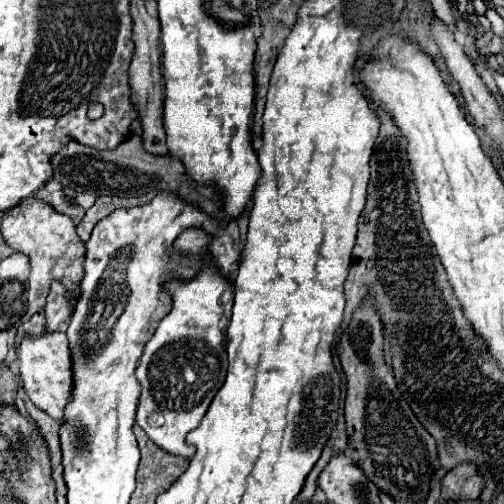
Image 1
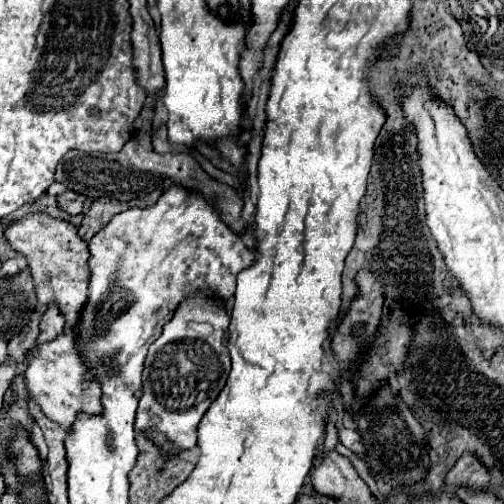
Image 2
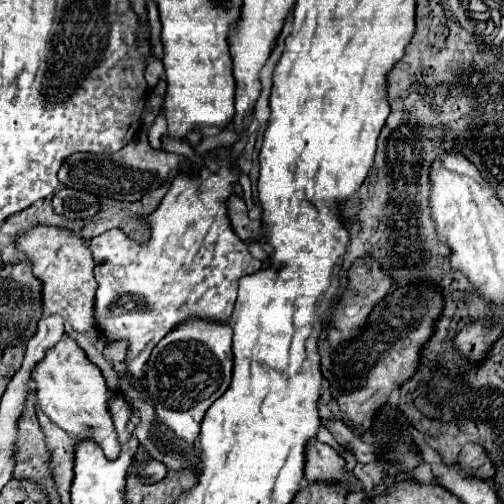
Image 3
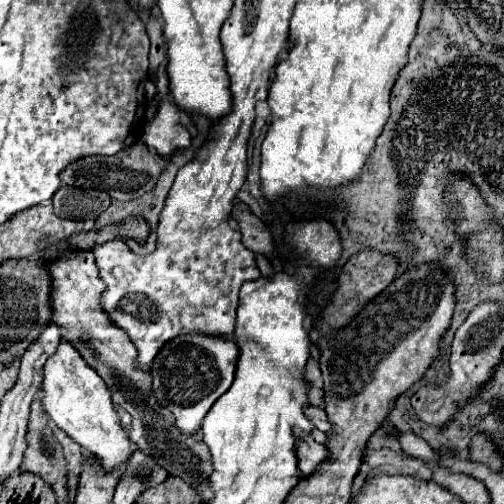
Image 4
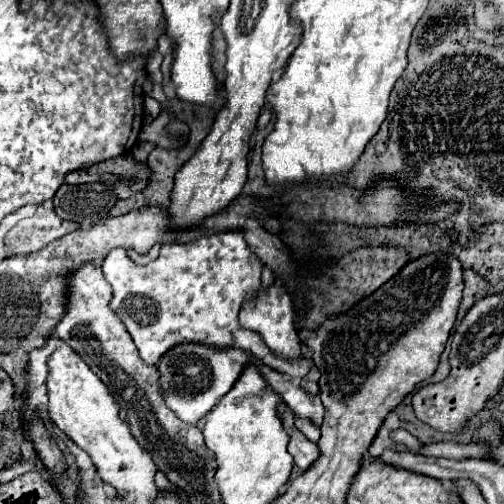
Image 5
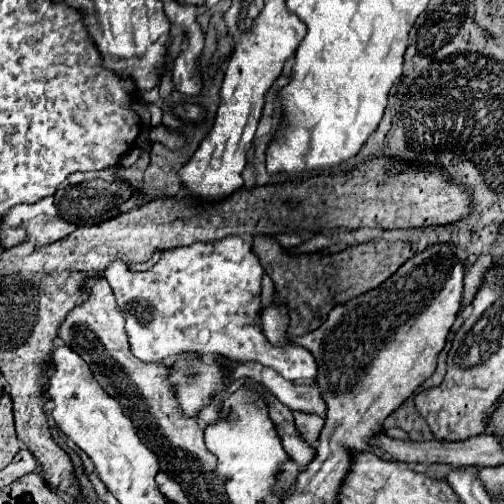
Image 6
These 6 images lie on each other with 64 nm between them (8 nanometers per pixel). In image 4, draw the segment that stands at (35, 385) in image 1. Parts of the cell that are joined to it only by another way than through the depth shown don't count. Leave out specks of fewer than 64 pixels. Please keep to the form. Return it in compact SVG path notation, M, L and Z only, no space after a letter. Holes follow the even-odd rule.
M66 340L60 342L58 350L44 364L42 390L42 408L56 422L58 428L62 428L74 442L86 448L92 456L100 458L106 470L112 470L116 466L120 466L122 472L126 470L126 462L130 458L130 440L112 406L106 382L100 378L98 372L94 372L86 364L80 352Z

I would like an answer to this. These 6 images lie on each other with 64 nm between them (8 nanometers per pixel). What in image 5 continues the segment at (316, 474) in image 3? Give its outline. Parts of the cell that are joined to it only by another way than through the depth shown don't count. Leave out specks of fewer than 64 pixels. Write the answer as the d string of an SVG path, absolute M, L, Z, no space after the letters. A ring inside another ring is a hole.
M290 410L282 412L282 420L284 420L284 428L290 434L290 444L288 444L288 452L294 456L294 464L306 472L318 458L320 448L310 442L296 426L294 426L294 414Z

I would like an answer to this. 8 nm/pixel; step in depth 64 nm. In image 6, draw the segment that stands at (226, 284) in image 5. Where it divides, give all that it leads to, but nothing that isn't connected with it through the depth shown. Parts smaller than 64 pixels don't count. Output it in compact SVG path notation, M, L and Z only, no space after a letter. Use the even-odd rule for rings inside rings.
M240 236L218 240L216 244L192 244L184 248L164 250L160 260L146 272L130 270L122 260L114 260L106 268L106 280L110 282L118 310L126 320L128 342L136 358L146 362L160 362L168 356L182 352L198 354L220 354L234 360L254 360L268 368L274 368L286 380L308 380L316 378L316 362L312 354L302 346L272 346L258 326L260 312L260 280L262 266L258 256L252 252L252 242Z

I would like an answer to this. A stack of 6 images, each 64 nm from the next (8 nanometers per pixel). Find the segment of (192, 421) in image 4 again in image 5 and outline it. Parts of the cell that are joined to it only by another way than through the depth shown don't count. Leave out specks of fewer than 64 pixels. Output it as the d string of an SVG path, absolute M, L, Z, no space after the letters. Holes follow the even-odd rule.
M176 344L170 348L156 364L160 372L160 392L164 402L174 414L186 422L196 426L212 406L234 386L242 368L250 362L250 356L240 348L216 348L208 344Z

